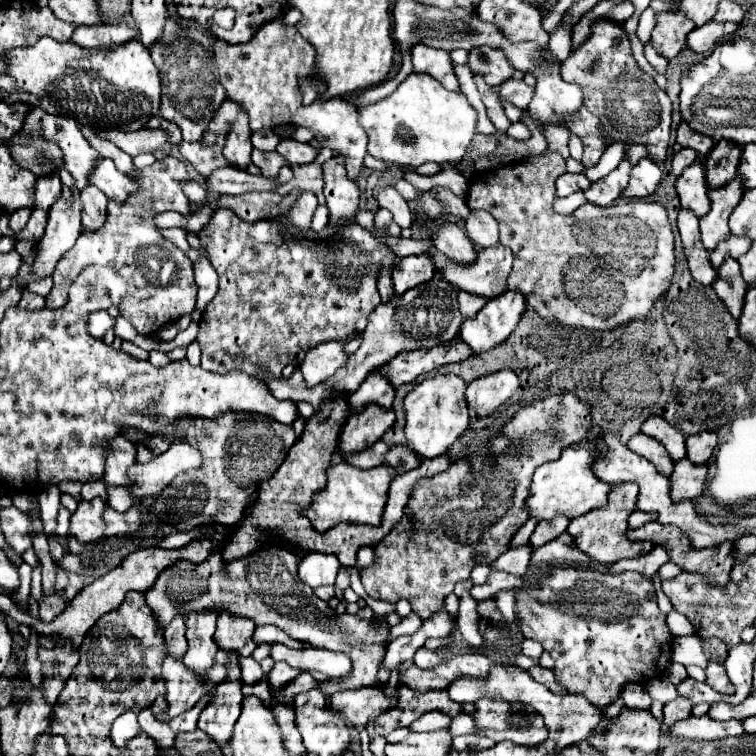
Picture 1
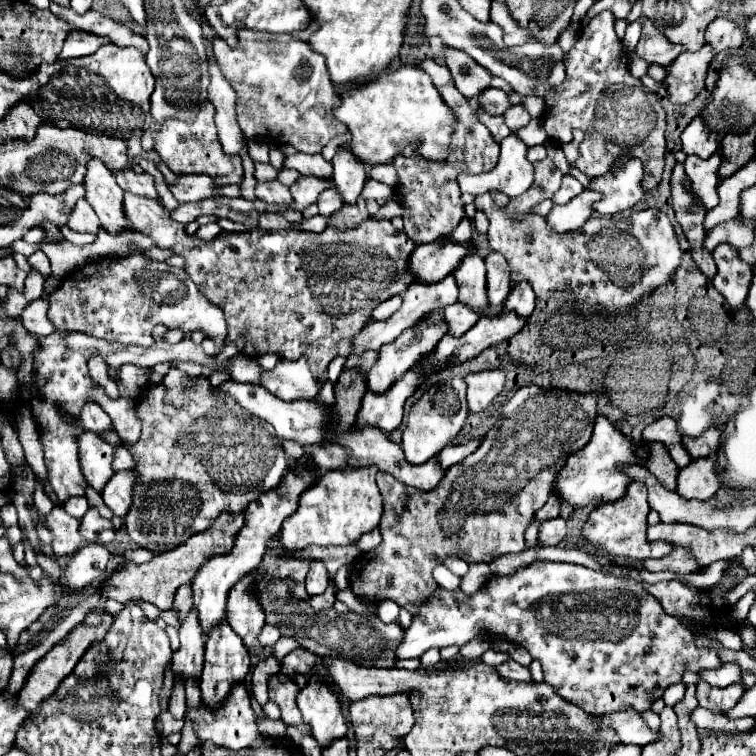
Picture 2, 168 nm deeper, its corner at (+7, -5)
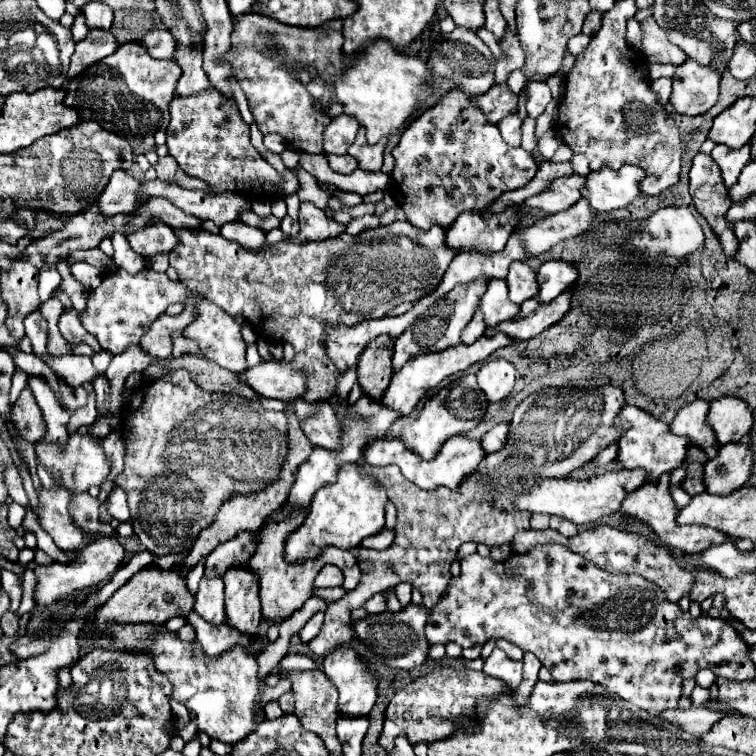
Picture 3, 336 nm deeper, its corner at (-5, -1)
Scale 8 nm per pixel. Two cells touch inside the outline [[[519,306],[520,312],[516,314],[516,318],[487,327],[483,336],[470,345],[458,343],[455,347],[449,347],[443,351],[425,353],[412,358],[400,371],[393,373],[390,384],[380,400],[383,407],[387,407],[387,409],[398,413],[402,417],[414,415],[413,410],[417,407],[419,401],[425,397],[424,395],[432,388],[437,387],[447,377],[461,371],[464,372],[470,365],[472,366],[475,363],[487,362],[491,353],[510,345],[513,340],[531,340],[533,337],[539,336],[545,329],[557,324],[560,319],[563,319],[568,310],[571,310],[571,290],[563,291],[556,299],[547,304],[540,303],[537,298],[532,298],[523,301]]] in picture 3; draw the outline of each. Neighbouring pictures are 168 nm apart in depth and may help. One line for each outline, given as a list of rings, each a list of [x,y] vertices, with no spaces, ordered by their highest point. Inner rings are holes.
[[[571,290],[563,291],[547,304],[540,303],[537,298],[532,298],[523,301],[519,306],[520,312],[516,314],[516,318],[487,327],[483,336],[494,337],[500,332],[515,341],[531,340],[539,336],[545,329],[557,324],[568,310],[571,310]]]
[[[498,332],[494,337],[480,337],[477,341],[470,345],[464,345],[464,343],[458,343],[455,347],[449,347],[443,351],[437,351],[435,353],[425,353],[418,355],[416,358],[412,358],[411,361],[408,361],[400,371],[394,372],[390,384],[384,393],[384,396],[381,397],[381,404],[383,407],[387,407],[398,413],[399,416],[406,417],[414,415],[413,410],[416,405],[424,395],[435,388],[447,377],[454,375],[458,372],[467,370],[470,365],[475,363],[487,362],[488,357],[494,351],[506,347],[513,343],[513,339],[508,338],[508,335]]]

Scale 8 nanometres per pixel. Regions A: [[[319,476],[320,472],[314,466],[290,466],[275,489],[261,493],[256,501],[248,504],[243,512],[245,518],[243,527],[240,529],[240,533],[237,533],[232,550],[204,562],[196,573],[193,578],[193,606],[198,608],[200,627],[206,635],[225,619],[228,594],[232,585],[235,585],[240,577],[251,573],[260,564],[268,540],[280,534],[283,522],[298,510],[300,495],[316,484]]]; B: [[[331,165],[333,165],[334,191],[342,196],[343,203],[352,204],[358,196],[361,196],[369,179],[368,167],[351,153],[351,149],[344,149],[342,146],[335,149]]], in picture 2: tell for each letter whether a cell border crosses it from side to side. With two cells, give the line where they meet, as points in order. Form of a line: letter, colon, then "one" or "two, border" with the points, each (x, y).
A: one
B: one

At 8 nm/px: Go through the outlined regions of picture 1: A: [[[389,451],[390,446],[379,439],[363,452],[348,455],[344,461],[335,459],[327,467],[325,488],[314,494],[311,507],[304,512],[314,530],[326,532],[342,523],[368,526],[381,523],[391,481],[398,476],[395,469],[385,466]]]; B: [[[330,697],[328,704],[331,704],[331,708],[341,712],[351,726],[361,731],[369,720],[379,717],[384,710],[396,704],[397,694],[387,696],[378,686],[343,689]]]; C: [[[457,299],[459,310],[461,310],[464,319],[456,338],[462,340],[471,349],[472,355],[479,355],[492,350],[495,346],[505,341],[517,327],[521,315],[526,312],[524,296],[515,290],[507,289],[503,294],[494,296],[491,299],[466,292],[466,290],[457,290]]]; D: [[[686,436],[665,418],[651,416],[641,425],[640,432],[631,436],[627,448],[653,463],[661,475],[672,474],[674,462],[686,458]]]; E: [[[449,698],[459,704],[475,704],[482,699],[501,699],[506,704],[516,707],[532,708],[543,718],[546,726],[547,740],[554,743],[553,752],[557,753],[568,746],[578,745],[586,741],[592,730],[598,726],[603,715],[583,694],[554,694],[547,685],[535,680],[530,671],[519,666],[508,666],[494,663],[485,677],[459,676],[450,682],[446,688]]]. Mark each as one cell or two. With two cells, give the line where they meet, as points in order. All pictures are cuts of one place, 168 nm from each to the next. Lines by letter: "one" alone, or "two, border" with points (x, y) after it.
A: two, border (344, 462), (362, 468), (384, 464)
B: one
C: two, border (488, 299), (473, 315), (464, 319)
D: two, border (640, 432), (656, 439), (674, 461)
E: one

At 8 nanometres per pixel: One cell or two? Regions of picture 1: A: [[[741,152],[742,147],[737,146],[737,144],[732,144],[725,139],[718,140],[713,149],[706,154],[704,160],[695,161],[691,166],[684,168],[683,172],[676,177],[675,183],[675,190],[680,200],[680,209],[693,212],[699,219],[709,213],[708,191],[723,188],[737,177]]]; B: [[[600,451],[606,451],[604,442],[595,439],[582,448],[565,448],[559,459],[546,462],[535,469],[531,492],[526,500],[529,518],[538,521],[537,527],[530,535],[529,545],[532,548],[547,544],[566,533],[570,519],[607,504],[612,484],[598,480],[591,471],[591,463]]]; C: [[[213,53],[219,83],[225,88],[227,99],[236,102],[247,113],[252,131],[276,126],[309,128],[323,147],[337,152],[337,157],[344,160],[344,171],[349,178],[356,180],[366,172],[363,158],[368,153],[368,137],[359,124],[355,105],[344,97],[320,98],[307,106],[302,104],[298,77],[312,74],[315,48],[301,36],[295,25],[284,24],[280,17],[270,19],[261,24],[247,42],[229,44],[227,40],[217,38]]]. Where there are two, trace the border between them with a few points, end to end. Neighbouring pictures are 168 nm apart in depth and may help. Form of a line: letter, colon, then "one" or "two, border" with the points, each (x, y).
A: two, border (704, 160), (704, 180), (710, 188)
B: two, border (569, 519), (564, 515), (557, 515), (553, 519), (538, 523)
C: one

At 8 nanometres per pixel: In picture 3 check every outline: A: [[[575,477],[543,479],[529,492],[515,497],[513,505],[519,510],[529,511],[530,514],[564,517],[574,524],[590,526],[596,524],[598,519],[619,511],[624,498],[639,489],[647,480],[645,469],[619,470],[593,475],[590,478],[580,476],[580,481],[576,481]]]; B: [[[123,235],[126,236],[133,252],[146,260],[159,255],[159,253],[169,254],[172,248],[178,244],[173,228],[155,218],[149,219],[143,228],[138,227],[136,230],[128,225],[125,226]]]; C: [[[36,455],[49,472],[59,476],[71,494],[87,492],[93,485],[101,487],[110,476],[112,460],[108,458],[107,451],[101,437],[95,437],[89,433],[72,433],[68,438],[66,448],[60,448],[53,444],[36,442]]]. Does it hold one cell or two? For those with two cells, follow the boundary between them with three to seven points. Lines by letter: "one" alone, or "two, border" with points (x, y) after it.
A: one
B: one
C: one

